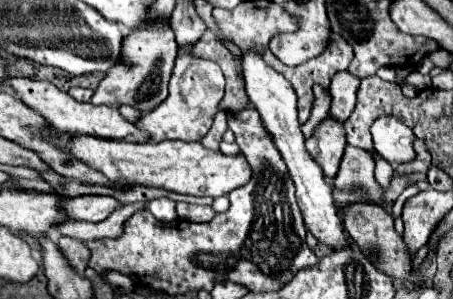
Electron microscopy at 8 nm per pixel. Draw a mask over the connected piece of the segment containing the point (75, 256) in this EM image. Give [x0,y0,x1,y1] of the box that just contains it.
[57,236,89,274]

